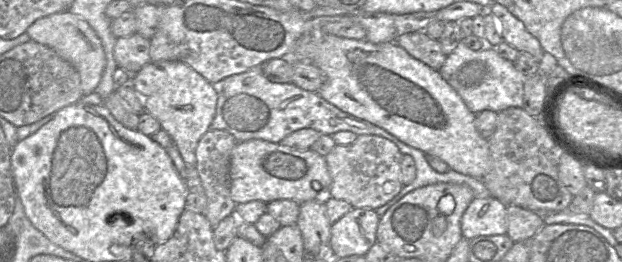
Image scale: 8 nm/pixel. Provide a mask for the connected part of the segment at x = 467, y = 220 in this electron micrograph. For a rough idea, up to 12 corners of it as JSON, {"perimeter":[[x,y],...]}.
{"perimeter":[[475,197],[462,215],[469,240],[507,234],[507,206]]}

